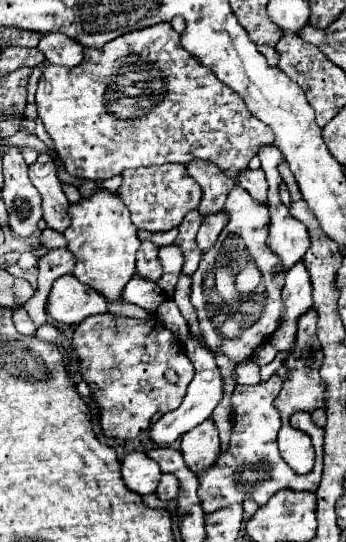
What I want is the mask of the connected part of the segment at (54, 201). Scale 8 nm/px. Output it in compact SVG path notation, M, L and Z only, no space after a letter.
M39 155L33 165L29 165L29 177L37 191L41 193L41 207L43 207L43 219L47 221L47 227L55 231L65 231L69 225L67 207L69 201L61 189L61 181L57 179L57 169L49 155Z

